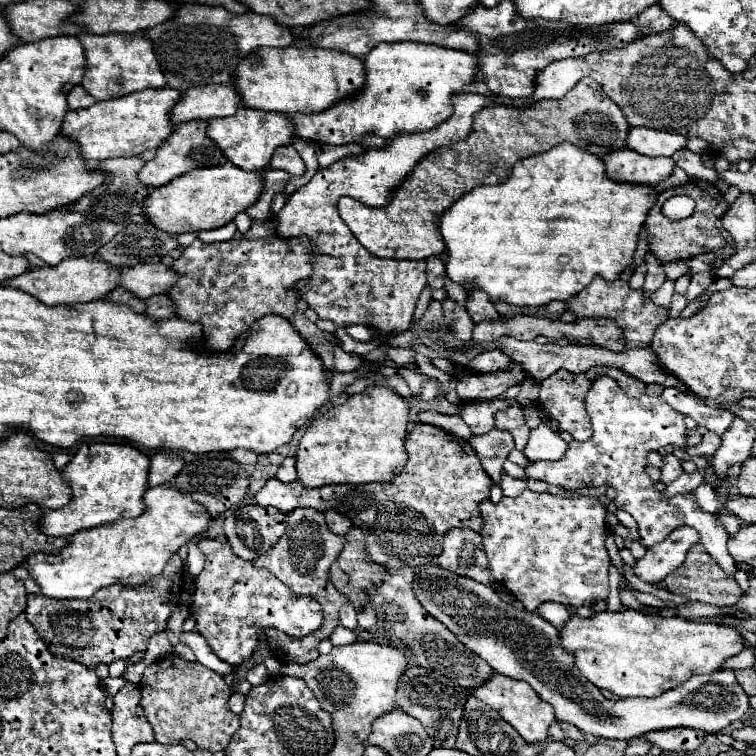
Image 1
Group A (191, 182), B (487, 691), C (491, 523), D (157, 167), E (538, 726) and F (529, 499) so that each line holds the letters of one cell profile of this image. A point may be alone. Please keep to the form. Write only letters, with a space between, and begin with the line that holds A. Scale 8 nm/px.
A
B E
C F
D

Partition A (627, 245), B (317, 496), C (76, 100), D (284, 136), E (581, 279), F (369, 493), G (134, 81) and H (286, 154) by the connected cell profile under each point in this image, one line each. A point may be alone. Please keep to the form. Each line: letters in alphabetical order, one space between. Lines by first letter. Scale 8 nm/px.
A E
B F
C
D
G
H

